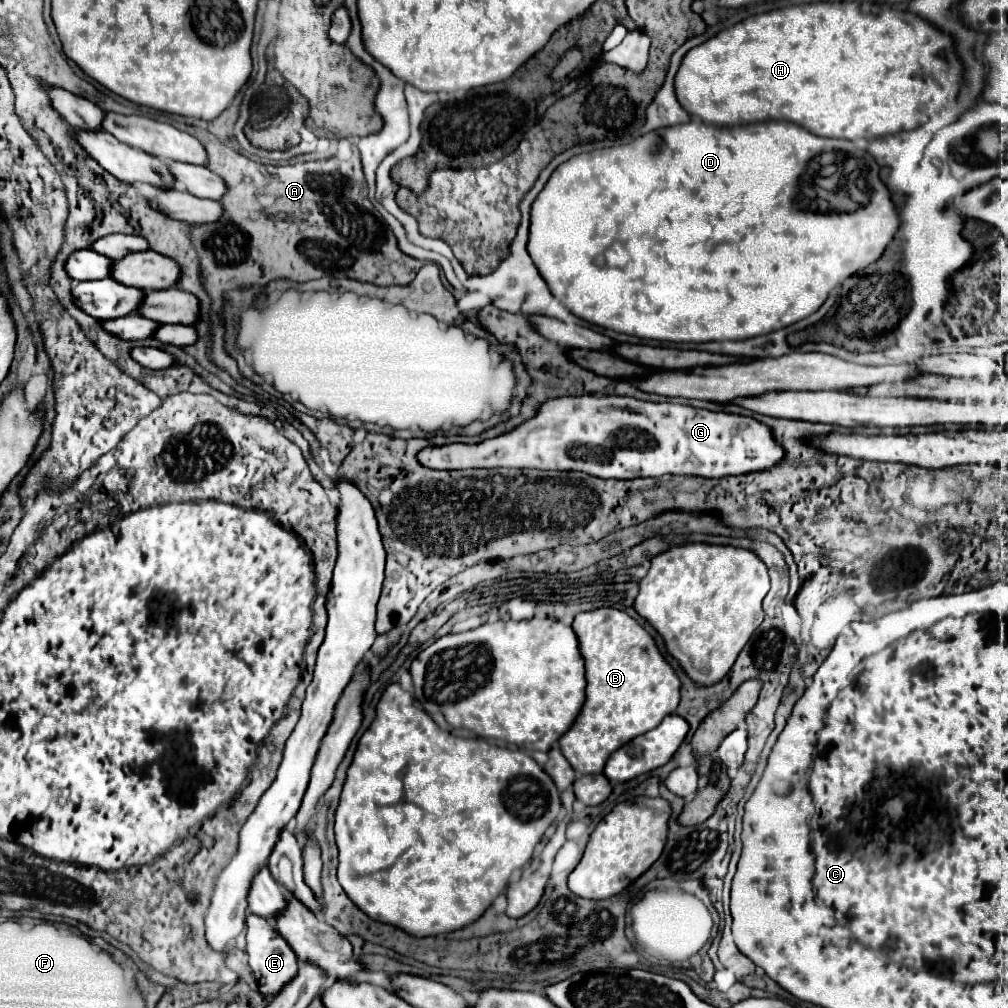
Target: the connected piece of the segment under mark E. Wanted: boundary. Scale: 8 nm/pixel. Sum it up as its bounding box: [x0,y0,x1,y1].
[247,916,297,996]

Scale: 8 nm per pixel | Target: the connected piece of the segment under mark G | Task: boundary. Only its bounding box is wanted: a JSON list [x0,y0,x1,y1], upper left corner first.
[419,396,785,478]

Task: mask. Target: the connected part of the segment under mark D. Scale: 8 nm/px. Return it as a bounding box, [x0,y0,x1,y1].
[529,118,901,342]

